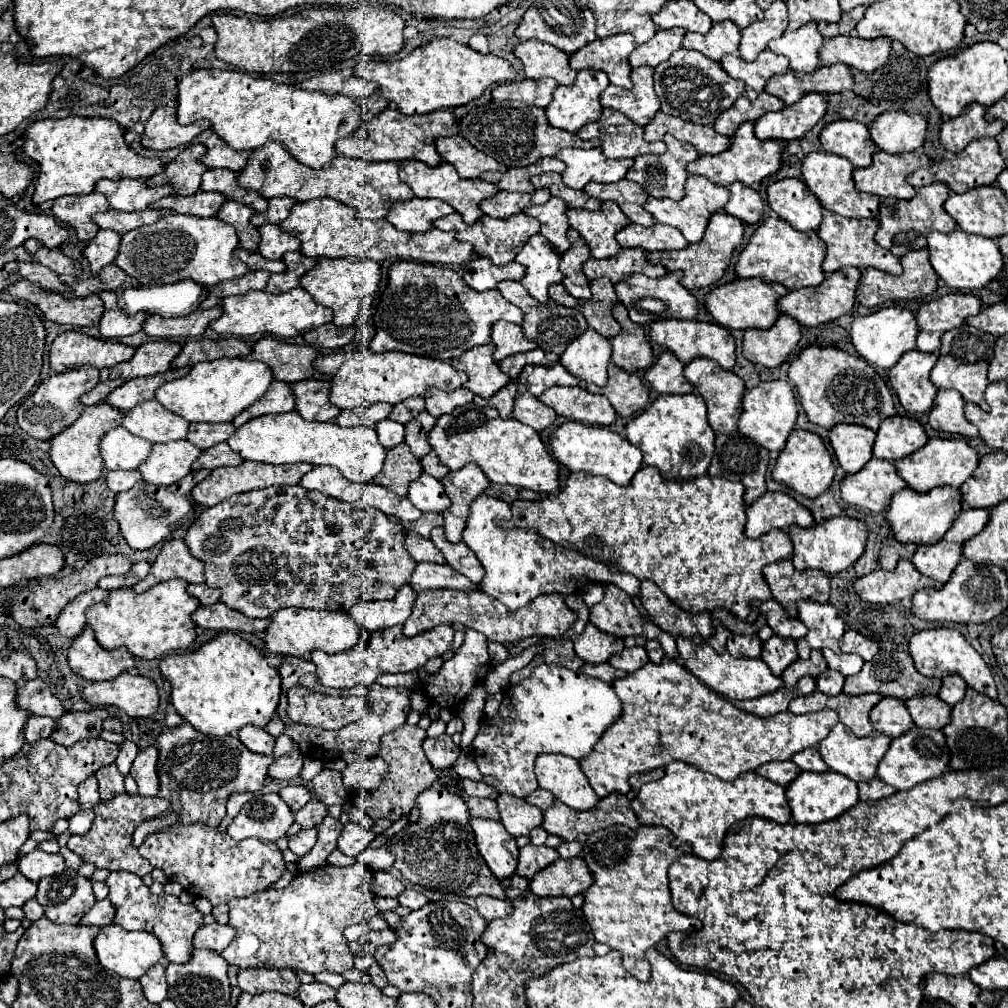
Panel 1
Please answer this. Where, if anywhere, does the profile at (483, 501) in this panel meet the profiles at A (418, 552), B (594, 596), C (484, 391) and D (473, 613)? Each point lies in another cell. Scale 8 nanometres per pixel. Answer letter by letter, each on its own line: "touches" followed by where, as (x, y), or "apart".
A: apart
B: touches (590, 583)
C: apart
D: touches (518, 607)

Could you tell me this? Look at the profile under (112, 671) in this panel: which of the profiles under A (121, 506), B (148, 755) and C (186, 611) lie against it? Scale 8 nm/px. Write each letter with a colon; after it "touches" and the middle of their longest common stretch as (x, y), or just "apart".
A: apart
B: apart
C: touches (109, 649)

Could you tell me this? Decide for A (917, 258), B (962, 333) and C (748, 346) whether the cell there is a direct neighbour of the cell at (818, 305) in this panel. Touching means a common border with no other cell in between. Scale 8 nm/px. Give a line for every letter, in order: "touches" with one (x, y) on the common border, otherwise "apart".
A: touches (857, 286)
B: apart
C: touches (792, 318)

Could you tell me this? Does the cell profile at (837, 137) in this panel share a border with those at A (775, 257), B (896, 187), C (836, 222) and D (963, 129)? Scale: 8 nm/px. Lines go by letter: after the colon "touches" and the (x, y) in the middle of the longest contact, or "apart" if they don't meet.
A: apart
B: touches (870, 163)
C: apart
D: apart

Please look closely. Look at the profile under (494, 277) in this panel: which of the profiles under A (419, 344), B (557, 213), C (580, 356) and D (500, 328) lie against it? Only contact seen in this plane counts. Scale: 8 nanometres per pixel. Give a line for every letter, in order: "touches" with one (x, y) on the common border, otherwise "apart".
A: touches (471, 287)
B: apart
C: apart
D: apart

